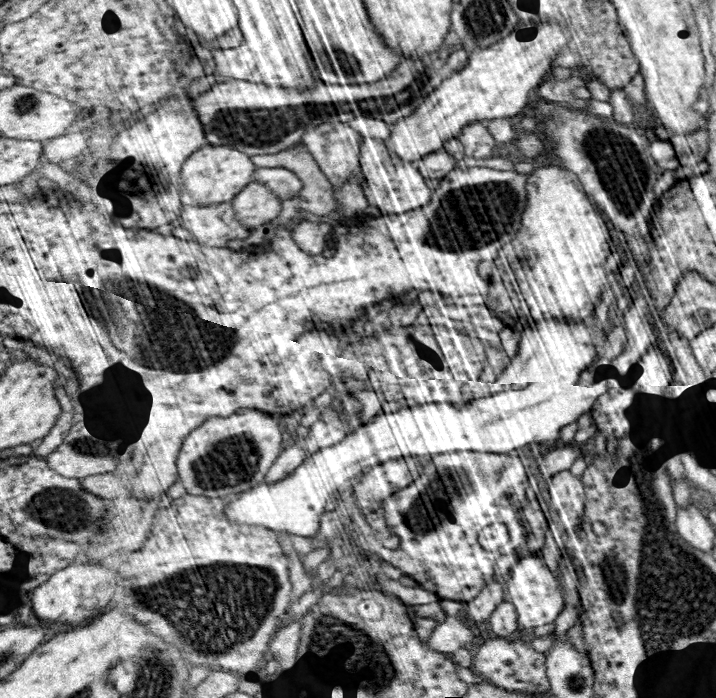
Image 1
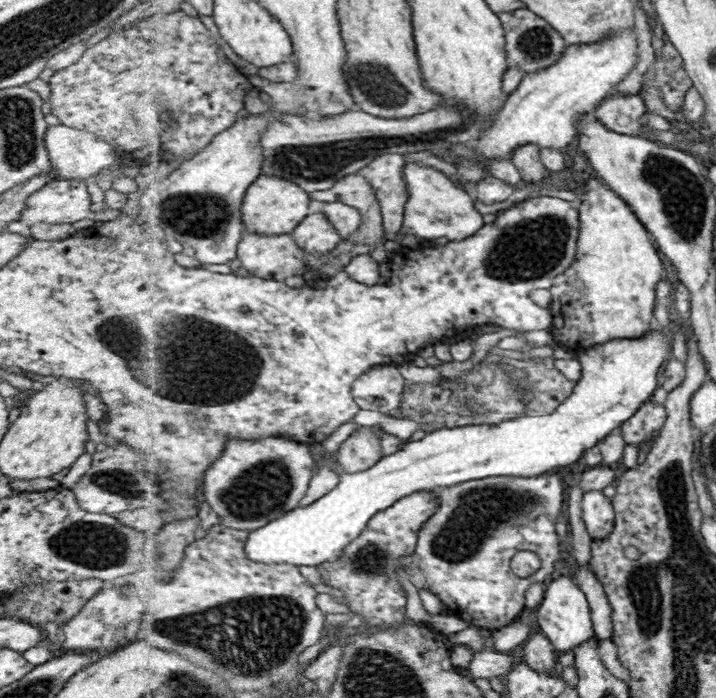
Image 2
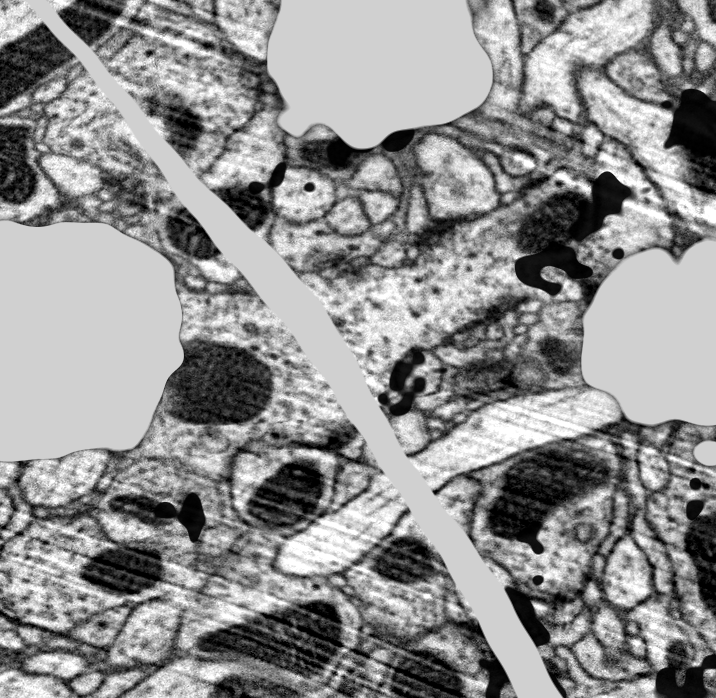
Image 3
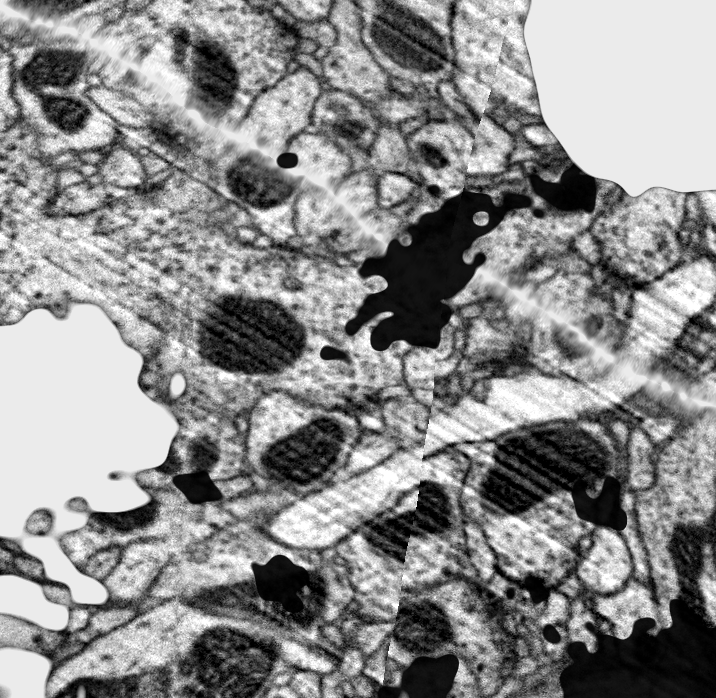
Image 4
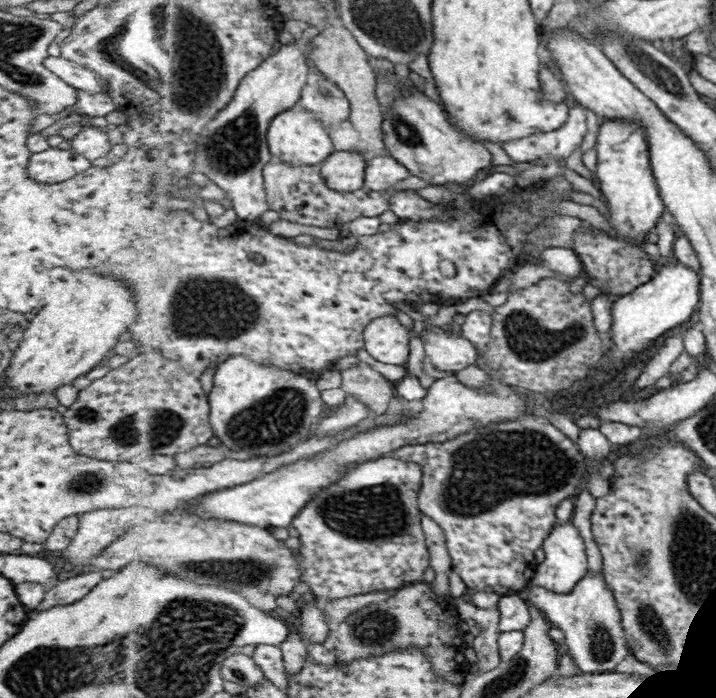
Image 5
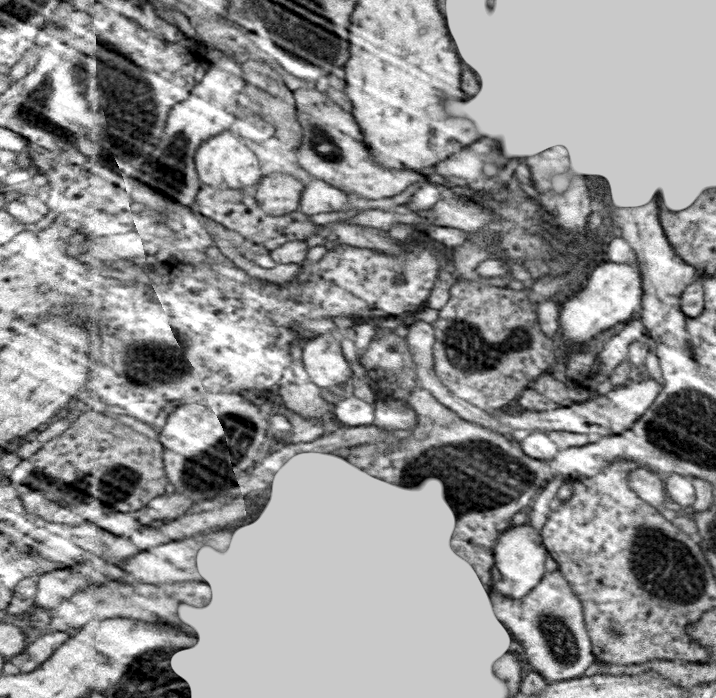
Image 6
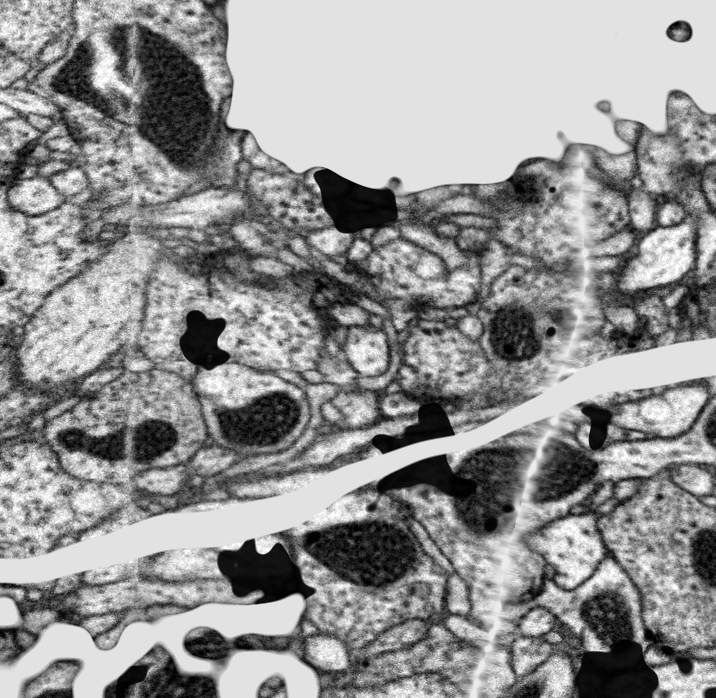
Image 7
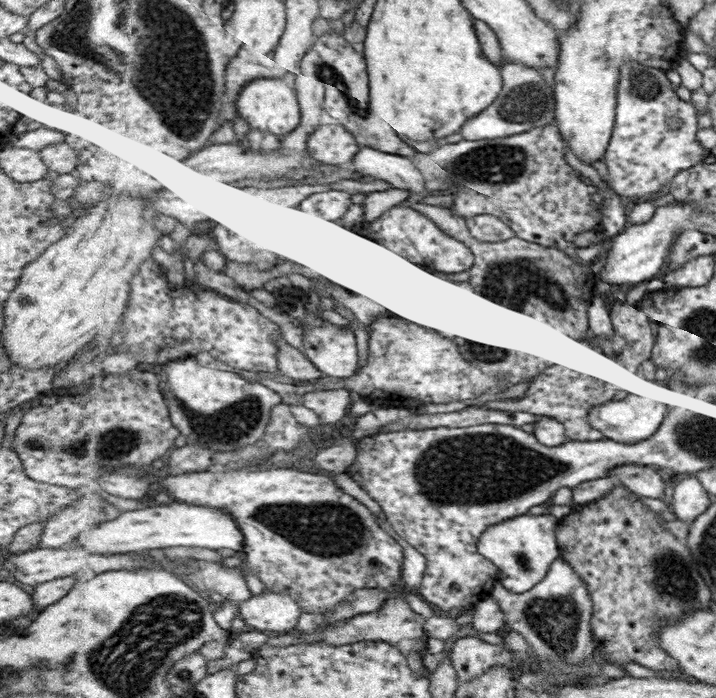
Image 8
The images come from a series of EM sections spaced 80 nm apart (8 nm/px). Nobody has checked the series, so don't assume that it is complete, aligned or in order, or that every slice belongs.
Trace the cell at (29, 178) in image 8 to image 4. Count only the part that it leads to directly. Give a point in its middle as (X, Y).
(74, 200)

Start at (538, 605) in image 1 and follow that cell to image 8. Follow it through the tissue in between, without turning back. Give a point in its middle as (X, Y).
(524, 549)

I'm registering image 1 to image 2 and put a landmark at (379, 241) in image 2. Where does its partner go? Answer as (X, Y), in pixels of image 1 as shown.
(325, 208)

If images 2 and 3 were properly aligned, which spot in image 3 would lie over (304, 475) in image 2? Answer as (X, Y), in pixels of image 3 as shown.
(326, 482)

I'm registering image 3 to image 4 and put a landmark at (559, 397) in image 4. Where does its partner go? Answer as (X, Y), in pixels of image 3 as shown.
(559, 413)

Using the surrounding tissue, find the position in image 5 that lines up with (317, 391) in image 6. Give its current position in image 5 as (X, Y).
(376, 368)

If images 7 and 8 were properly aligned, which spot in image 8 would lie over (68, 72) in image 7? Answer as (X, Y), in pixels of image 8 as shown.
(66, 28)

